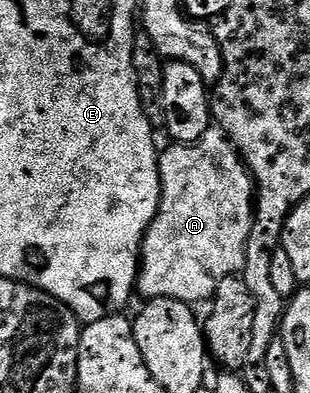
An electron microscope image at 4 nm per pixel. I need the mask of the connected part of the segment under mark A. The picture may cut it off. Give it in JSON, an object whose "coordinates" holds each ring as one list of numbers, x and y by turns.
{"coordinates":[[221,128,207,129,205,135,201,135,201,139,191,145,171,143,168,146,167,150,159,153,161,199,157,215,143,237,137,293,138,296,143,296,143,299,168,297,188,303,207,303,214,298,217,283,221,283,221,279,242,274,245,247,251,221,255,217,257,190,243,158,235,149,235,144]]}

